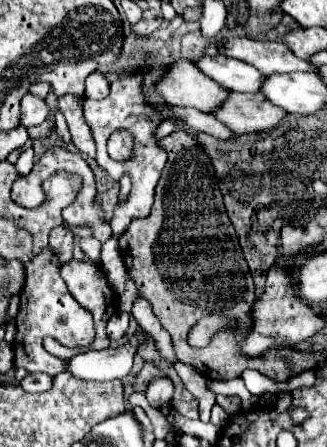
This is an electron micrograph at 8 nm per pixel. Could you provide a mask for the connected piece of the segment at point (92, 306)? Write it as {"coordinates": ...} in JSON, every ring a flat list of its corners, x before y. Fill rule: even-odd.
{"coordinates":[[66,262,62,268,62,278,74,296,74,300,94,314,96,322,96,338,92,342,92,350,102,350,110,346,106,334,106,322,116,312,118,300,112,294,102,270,98,268,72,268,72,262]]}

